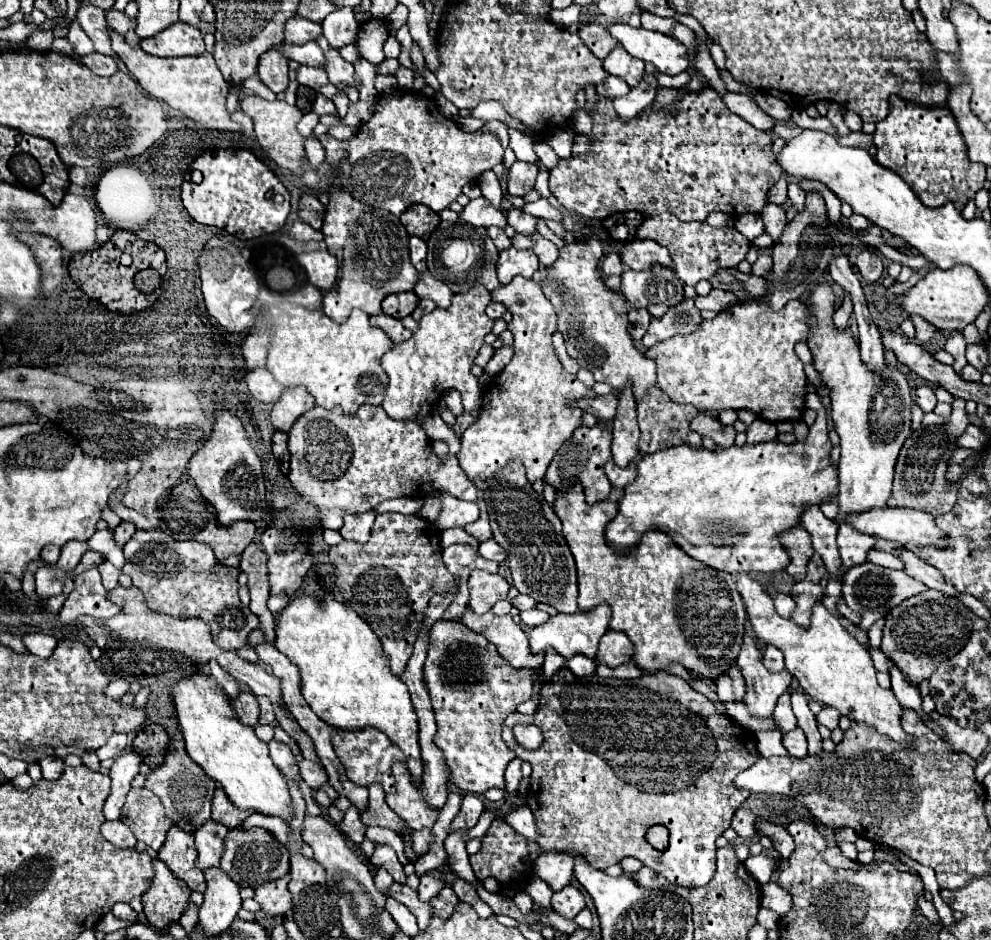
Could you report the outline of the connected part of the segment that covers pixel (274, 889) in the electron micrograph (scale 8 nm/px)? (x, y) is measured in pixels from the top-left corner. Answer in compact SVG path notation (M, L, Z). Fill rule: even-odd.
M282 876L274 882L262 884L260 888L256 888L254 900L260 904L260 910L268 916L282 916L292 908L292 896L288 892L288 880L290 876Z

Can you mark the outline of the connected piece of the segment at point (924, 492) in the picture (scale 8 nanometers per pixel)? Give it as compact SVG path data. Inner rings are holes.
M954 400L954 404L952 404L954 410L952 410L952 416L948 422L926 426L908 436L908 440L904 442L904 446L900 450L902 460L896 462L894 488L892 488L892 496L888 498L888 506L916 508L916 510L924 510L932 516L950 512L952 504L958 498L958 484L946 480L946 472L948 472L952 452L956 452L960 448L958 438L964 434L966 426L970 424L964 406L966 406L964 400Z

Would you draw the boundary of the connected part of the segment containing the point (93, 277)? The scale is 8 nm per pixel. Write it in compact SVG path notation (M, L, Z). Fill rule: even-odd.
M130 238L130 244L120 244L120 242L114 242L108 240L104 246L96 248L94 252L86 252L86 254L74 254L72 260L70 260L70 276L72 280L78 284L78 288L82 292L86 292L88 298L94 298L98 302L102 302L108 310L114 310L114 312L122 312L122 314L130 314L130 312L138 312L138 310L144 310L148 306L152 306L158 296L148 296L148 294L140 294L136 288L134 288L134 276L136 272L140 272L142 268L156 268L158 264L166 264L166 258L164 258L164 252L158 252L158 246L156 250L150 252L148 244L146 242L140 242L138 238ZM124 252L130 252L134 256L134 262L132 266L122 266L120 264L120 256Z

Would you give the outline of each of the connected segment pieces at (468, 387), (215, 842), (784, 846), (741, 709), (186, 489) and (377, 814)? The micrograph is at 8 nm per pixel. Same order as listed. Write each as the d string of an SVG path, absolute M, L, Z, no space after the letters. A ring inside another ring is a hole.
M474 284L464 294L454 294L450 308L436 308L434 312L422 316L412 338L396 344L388 354L382 356L382 368L390 378L382 406L390 418L422 424L442 400L436 399L436 396L441 398L442 392L450 388L459 391L464 412L480 407L482 388L478 386L478 378L471 373L470 366L484 344L484 336L494 324L494 320L484 312L488 302L490 294L482 284Z
M208 820L208 822L204 822L204 826L194 830L196 850L198 850L196 866L200 870L220 864L220 856L222 856L222 850L224 850L222 842L224 842L226 832L228 832L228 828L224 824L214 822L214 820Z
M760 820L758 830L760 830L760 834L766 834L772 840L772 844L774 844L774 848L776 848L776 852L778 852L778 856L782 860L790 858L790 854L794 852L794 840L782 826L766 822L766 820Z
M728 702L728 704L726 704L726 712L728 712L728 716L734 718L740 726L744 726L744 728L748 728L748 730L752 730L752 732L756 732L756 730L774 730L774 728L776 728L776 724L774 724L772 718L768 718L768 720L756 720L756 718L752 718L752 716L748 714L744 702Z
M180 482L178 486L174 486L170 490L166 500L158 508L158 516L160 516L162 532L168 532L168 536L172 536L174 540L204 542L214 550L214 556L218 560L224 560L232 554L242 554L244 548L254 540L254 534L256 534L256 526L252 522L236 522L230 528L222 526L218 522L218 516L216 516L216 510L212 508L212 504L208 504L208 500L202 498L200 490L190 482Z
M370 784L368 786L370 798L368 798L368 808L364 808L364 812L360 812L360 820L366 826L382 826L382 828L390 828L400 836L406 836L404 830L408 828L398 816L396 812L390 810L390 806L384 800L384 788L380 788L380 784Z

